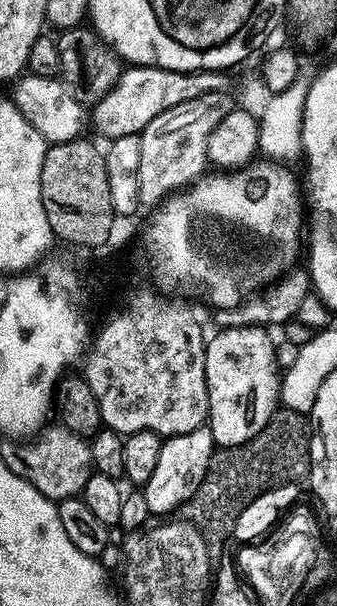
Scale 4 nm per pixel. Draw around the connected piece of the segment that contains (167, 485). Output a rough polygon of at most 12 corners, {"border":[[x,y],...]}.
{"border":[[208,426],[170,435],[143,485],[150,516],[201,488],[214,450]]}

